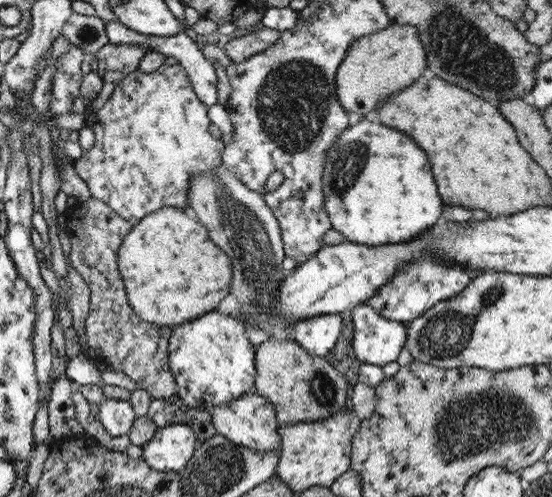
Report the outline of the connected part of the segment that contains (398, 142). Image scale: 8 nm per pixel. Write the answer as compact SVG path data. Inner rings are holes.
M360 116L358 121L349 126L345 127L339 137L333 141L333 148L329 147L325 151L327 161L323 163L323 171L321 171L321 194L323 194L323 210L329 218L331 229L337 230L345 241L355 244L365 244L366 246L382 246L387 244L405 243L411 241L420 235L422 235L428 228L430 228L435 222L438 222L441 216L441 207L443 205L442 200L439 200L437 192L435 192L435 184L433 184L433 178L429 174L429 162L425 158L425 154L419 150L417 144L411 142L409 136L397 132L397 130L391 130L391 128L383 128L381 124L373 124L369 122L365 116Z

